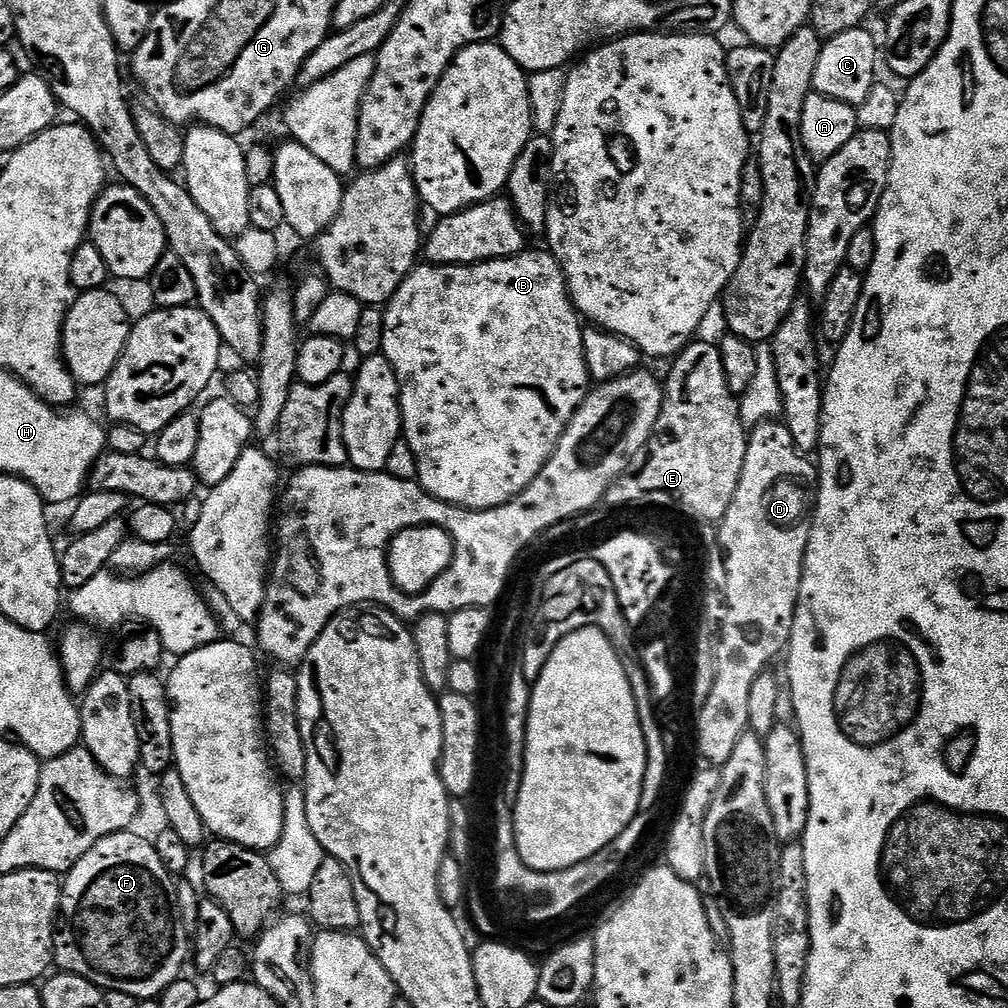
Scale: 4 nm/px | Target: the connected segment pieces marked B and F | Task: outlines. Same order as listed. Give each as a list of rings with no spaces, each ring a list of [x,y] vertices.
[[[525,250],[519,256],[506,256],[503,260],[482,260],[479,264],[430,264],[421,263],[412,269],[398,291],[388,301],[383,309],[384,315],[384,344],[382,354],[394,366],[396,377],[400,383],[400,418],[402,421],[402,438],[410,446],[410,450],[414,450],[414,458],[418,462],[418,483],[420,487],[425,488],[434,498],[438,498],[447,504],[453,504],[456,508],[467,508],[469,512],[485,512],[491,508],[497,508],[503,504],[509,504],[511,500],[524,493],[530,486],[530,482],[534,482],[534,478],[538,478],[538,474],[546,466],[546,462],[554,454],[554,450],[558,446],[558,442],[562,438],[562,434],[566,430],[566,426],[574,418],[574,414],[579,410],[584,399],[588,397],[590,391],[590,377],[588,375],[588,366],[586,364],[586,354],[584,353],[584,328],[582,327],[581,317],[576,311],[576,307],[572,305],[572,297],[568,294],[568,283],[564,281],[564,272],[560,269],[560,263],[556,261],[551,251],[531,252]]]
[[[128,830],[115,832],[102,838],[82,857],[72,869],[66,873],[62,880],[60,894],[60,910],[58,913],[58,931],[56,933],[56,947],[54,949],[54,964],[59,971],[78,974],[99,988],[113,992],[122,990],[122,994],[134,994],[137,1000],[154,1000],[166,991],[174,981],[181,979],[184,963],[190,960],[190,932],[184,929],[182,909],[178,903],[178,884],[171,872],[163,865],[162,858],[156,852],[155,843],[143,841]]]

